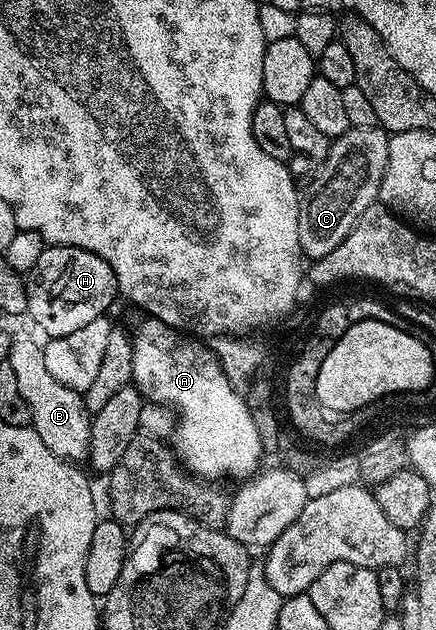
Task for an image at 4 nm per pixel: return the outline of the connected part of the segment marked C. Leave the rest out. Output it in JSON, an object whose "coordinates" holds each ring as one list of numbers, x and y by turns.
{"coordinates":[[352,128,332,141,325,160,299,199,299,246,308,259,329,256,349,236,365,208,378,199,387,167,387,139,379,128]]}

